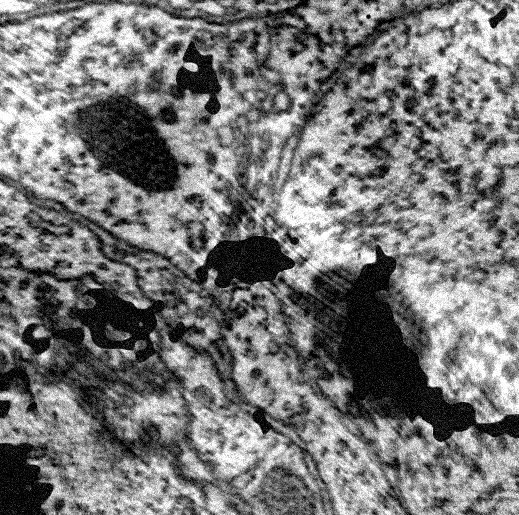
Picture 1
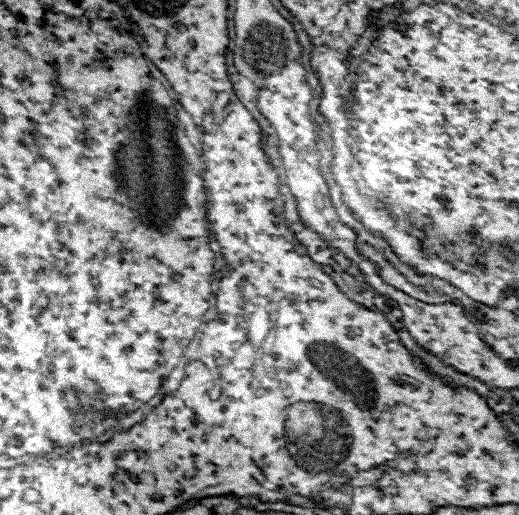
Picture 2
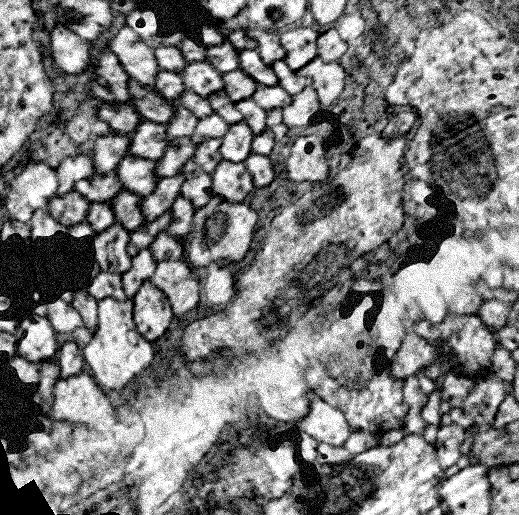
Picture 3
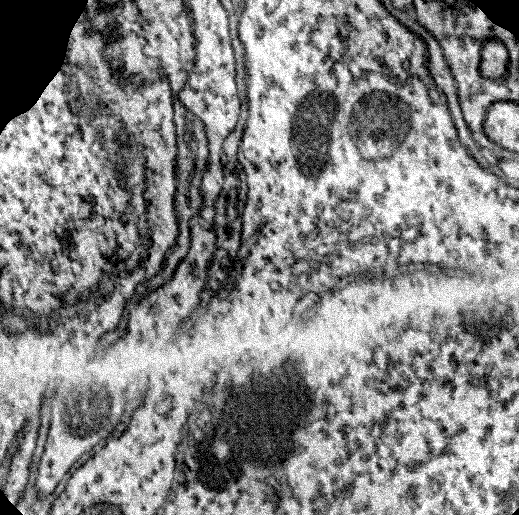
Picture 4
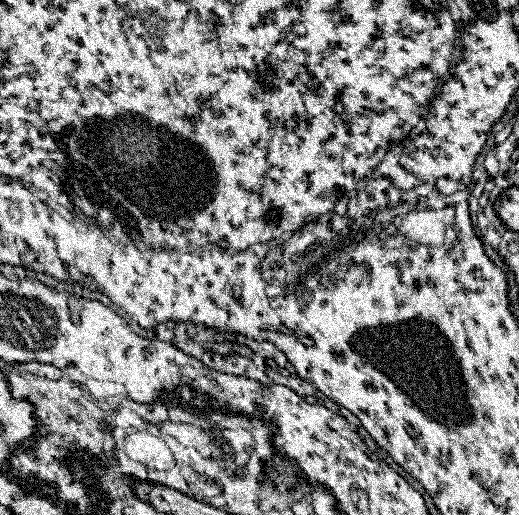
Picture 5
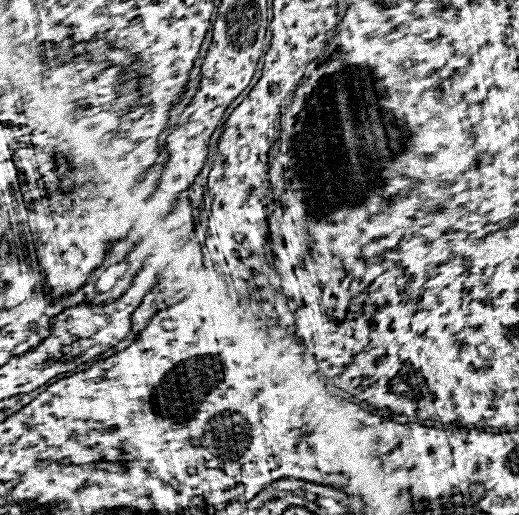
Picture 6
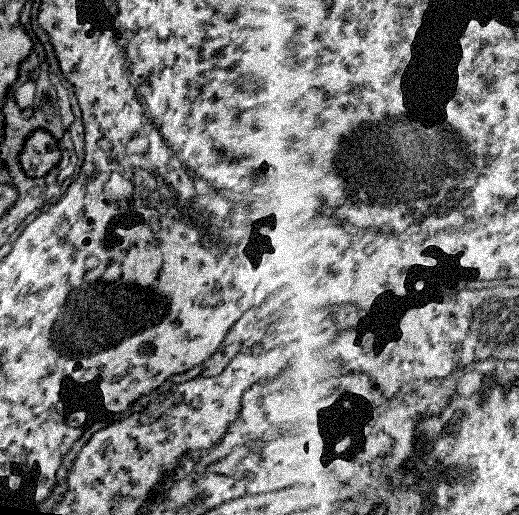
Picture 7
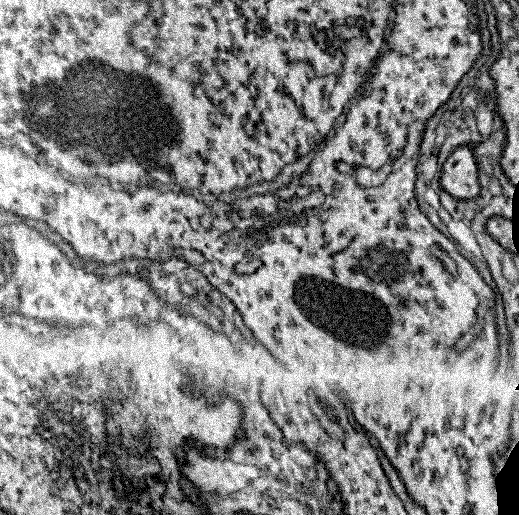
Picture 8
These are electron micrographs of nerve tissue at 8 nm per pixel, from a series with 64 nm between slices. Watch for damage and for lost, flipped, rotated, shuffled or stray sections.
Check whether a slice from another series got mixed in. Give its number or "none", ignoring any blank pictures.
3

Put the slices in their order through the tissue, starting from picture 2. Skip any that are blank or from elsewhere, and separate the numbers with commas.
2, 4, 6, 8, 1, 7, 5

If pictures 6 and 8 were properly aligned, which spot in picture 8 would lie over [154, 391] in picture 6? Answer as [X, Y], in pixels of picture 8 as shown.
[345, 336]

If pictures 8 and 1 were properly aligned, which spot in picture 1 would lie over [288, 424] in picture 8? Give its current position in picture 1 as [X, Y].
[41, 255]

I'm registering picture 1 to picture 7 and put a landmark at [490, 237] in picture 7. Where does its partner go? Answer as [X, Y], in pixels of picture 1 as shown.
[352, 458]

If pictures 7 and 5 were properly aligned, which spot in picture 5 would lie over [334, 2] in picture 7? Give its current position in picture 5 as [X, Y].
[229, 16]

